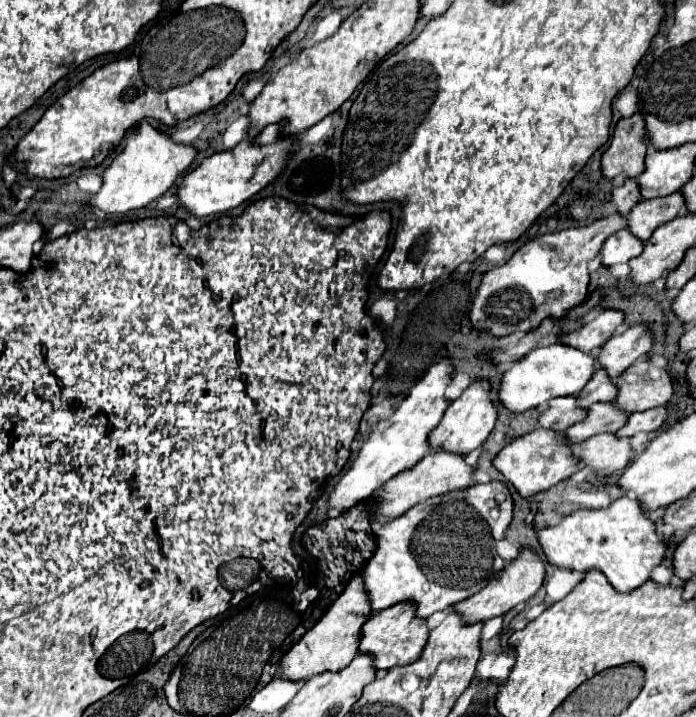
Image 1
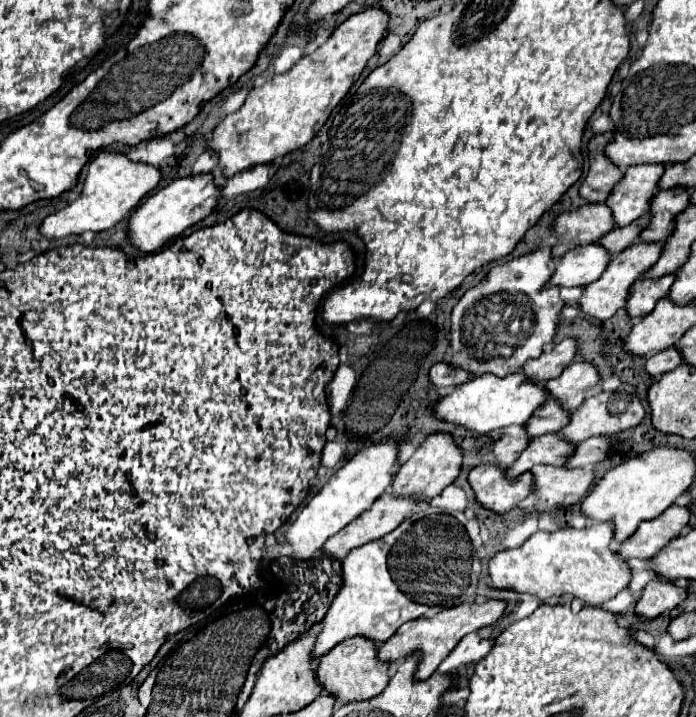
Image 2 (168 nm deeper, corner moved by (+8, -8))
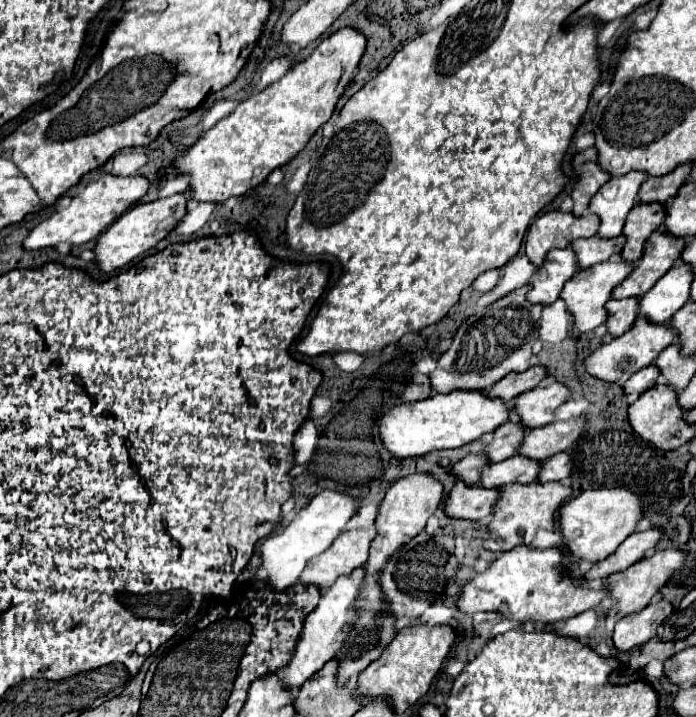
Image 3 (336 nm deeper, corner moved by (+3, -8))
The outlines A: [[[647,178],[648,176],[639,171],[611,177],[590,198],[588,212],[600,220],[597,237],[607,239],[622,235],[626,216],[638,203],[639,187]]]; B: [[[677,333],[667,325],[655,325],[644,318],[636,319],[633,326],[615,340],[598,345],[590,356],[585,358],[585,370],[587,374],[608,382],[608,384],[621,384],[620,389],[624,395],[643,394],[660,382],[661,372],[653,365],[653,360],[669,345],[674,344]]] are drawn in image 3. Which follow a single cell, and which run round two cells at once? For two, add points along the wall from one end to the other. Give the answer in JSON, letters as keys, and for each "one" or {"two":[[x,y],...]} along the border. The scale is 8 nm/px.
{"A":"one","B":{"two":[[651,365],[649,364],[633,373],[621,384]]}}

